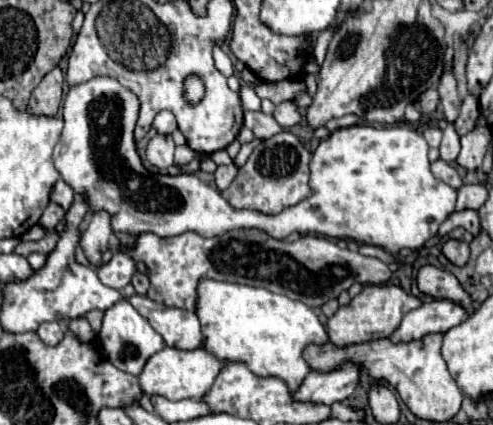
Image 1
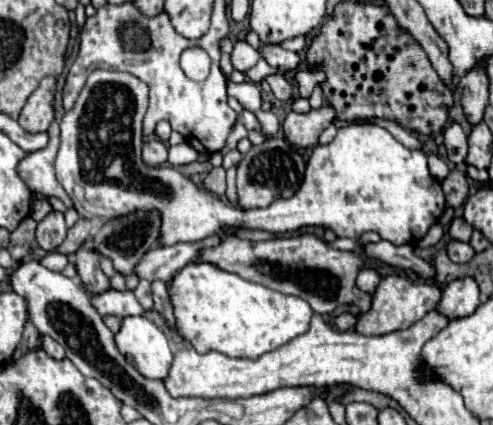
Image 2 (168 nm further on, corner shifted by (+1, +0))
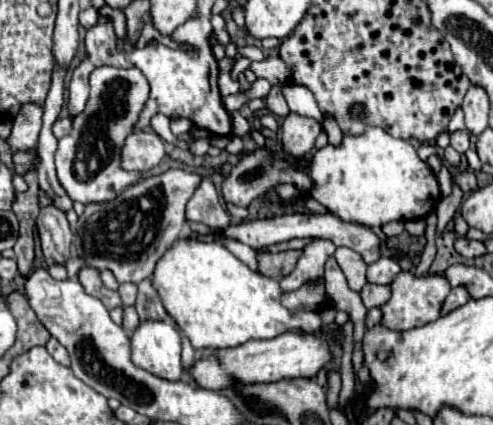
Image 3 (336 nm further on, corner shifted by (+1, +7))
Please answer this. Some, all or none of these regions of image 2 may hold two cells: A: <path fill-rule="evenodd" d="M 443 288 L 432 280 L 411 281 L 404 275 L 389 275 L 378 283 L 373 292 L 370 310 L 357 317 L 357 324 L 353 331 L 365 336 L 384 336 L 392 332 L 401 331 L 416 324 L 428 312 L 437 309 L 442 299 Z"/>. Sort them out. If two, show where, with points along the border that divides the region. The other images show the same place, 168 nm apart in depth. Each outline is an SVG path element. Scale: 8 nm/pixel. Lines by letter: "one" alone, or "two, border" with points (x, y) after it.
A: one

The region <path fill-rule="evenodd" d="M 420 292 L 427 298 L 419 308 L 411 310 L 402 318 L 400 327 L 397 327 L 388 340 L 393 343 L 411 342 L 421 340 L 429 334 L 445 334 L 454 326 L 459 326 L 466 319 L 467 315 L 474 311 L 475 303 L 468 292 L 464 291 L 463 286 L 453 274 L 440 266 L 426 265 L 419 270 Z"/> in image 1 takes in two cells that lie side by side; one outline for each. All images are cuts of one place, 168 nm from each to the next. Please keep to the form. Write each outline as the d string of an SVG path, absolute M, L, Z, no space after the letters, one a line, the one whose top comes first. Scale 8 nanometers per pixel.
M426 265L419 270L420 292L427 299L445 299L458 304L467 313L475 309L475 303L453 274L440 266Z
M429 298L402 318L400 327L388 336L388 340L393 343L411 342L429 334L445 334L459 326L467 315L466 309L450 300Z

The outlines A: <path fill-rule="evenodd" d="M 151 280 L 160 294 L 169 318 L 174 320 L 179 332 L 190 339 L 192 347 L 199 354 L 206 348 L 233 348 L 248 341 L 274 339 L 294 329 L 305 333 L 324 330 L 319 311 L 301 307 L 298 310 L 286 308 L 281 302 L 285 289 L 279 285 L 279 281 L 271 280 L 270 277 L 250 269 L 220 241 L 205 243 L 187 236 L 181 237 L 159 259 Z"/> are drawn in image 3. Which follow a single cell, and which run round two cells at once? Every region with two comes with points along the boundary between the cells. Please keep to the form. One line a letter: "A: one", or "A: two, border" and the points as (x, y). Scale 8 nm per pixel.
A: one

